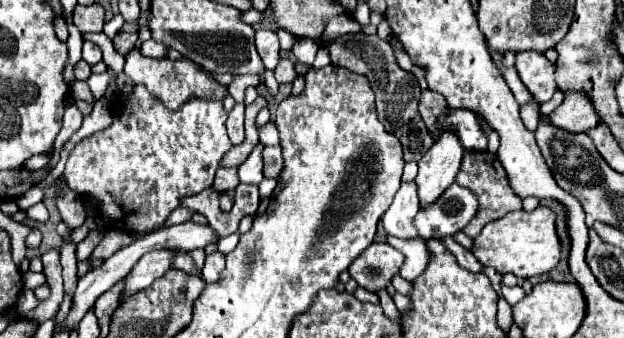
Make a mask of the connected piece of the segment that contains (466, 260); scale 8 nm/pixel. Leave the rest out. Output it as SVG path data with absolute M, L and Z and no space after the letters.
M445 236L445 238L441 238L441 242L443 242L445 248L459 260L459 264L461 264L463 268L467 268L467 270L471 270L471 272L479 272L479 270L481 270L481 264L477 262L477 258L475 258L469 250L465 250L461 244L457 244L453 236Z

